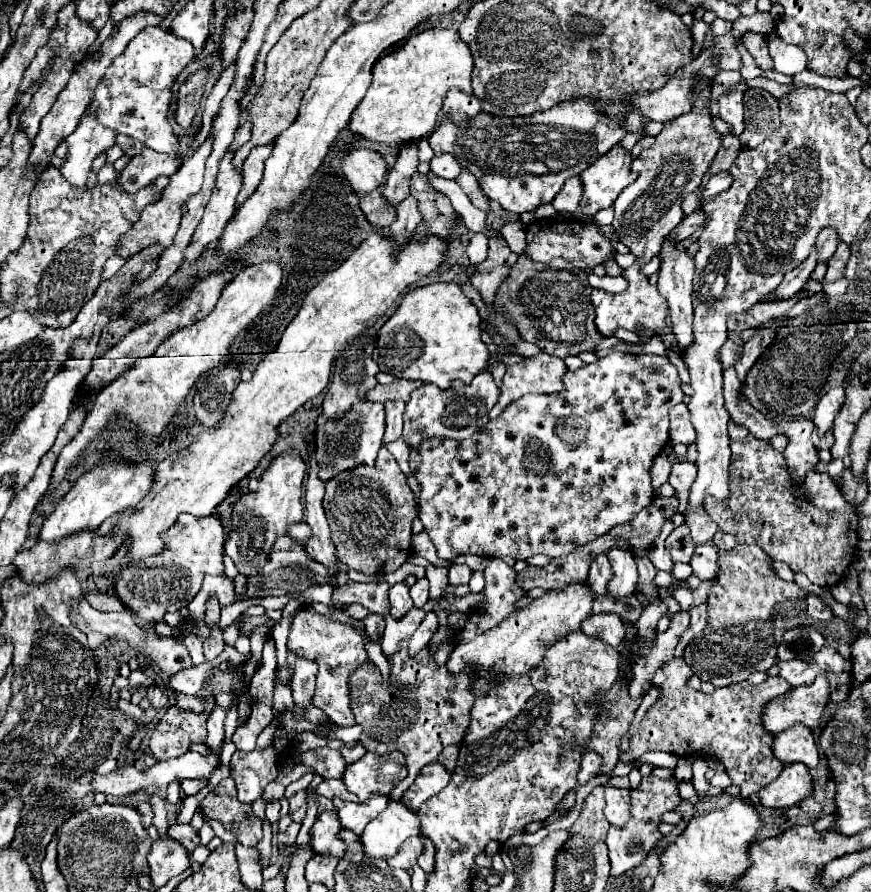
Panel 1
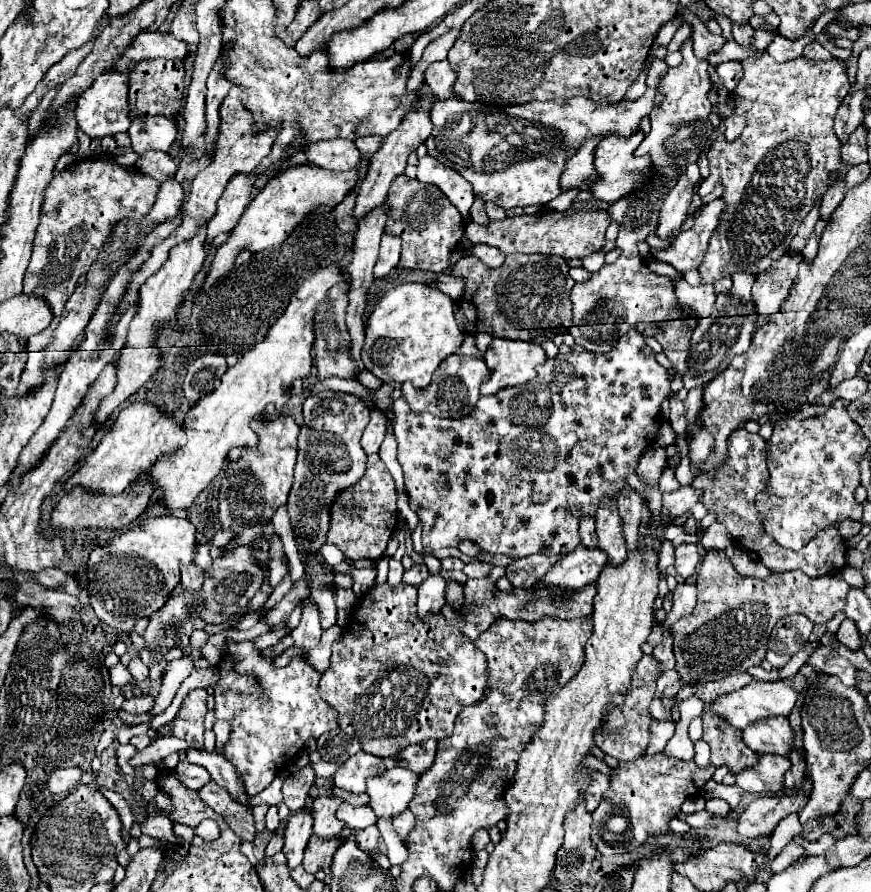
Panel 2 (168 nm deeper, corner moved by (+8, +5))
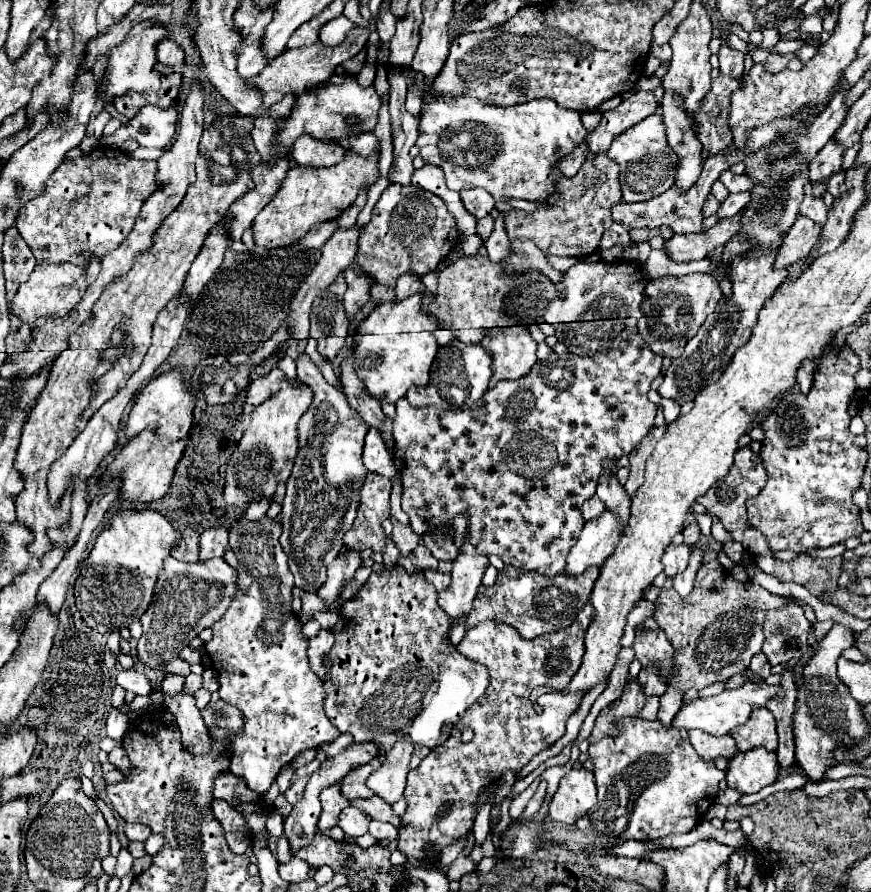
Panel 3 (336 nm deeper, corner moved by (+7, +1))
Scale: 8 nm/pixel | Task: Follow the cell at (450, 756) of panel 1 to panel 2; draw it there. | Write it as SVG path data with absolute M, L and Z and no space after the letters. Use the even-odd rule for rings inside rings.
M429 739L417 745L409 745L405 751L397 753L395 757L385 759L387 767L407 767L413 773L421 775L425 773L425 769L429 769L429 765L433 765L433 757L437 753L437 741Z

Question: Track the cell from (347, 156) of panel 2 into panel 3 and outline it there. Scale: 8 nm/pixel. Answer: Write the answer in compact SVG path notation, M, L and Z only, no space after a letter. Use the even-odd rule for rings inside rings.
M298 137L292 147L292 157L298 165L332 167L344 159L344 147L318 141L314 137Z

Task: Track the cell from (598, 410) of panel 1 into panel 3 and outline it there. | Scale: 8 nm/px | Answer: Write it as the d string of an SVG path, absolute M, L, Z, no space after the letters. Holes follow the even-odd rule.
M636 333L630 335L626 341L622 341L616 349L608 349L594 357L578 357L572 353L550 353L544 361L538 361L534 369L526 377L520 377L518 381L500 381L496 387L488 389L470 409L446 413L442 409L430 407L412 407L406 397L402 397L396 403L396 417L392 421L392 435L394 435L394 463L402 479L402 511L410 517L410 527L414 533L422 535L432 527L438 527L446 521L452 521L456 513L464 513L468 519L468 531L470 541L476 545L478 553L482 555L498 555L504 565L512 565L524 571L540 571L544 575L558 575L566 567L566 553L570 547L574 547L574 541L578 541L578 533L582 531L584 517L582 517L582 503L596 493L596 485L602 473L602 461L604 459L618 459L622 455L630 455L634 447L650 433L654 427L654 415L656 405L648 401L650 383L660 375L662 357L650 351L650 347L644 343L644 339Z

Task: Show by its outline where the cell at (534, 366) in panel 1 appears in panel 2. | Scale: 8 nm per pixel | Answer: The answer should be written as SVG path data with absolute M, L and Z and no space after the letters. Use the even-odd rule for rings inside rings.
M495 339L485 351L491 377L481 385L481 395L499 393L505 387L523 385L537 377L537 367L547 361L543 347L531 341Z

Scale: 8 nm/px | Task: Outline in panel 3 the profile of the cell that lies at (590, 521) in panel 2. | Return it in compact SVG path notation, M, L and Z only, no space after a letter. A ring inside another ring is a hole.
M595 494L584 502L581 511L584 519L588 520L600 516L605 511L605 505Z

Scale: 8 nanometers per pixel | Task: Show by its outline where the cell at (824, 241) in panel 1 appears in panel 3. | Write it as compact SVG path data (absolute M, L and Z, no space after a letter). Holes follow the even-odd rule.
M836 173L830 177L828 181L828 191L834 195L834 199L838 199L844 191L846 191L846 183L844 183L844 173Z

